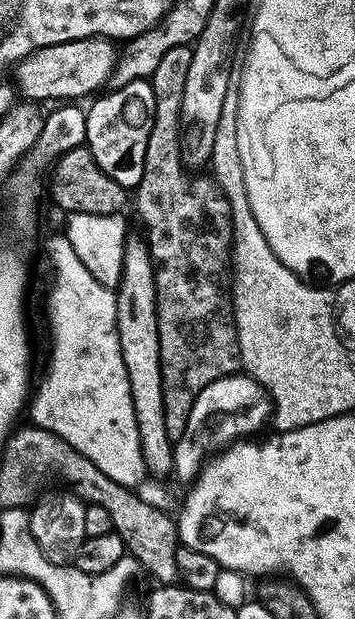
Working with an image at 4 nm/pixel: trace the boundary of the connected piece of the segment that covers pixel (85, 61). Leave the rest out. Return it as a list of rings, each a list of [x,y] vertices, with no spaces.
[[[80,39],[47,45],[43,49],[32,51],[27,58],[16,64],[16,94],[25,101],[81,101],[77,99],[84,95],[92,96],[108,84],[110,73],[117,64],[118,54],[118,48],[107,39]]]

